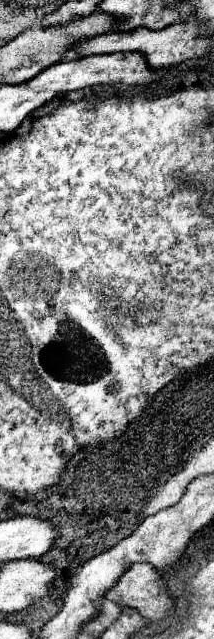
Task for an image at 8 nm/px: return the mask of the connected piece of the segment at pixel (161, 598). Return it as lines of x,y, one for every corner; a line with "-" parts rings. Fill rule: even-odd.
132,564
106,598
118,606
138,610
152,622
174,616
176,612
166,580
150,564

